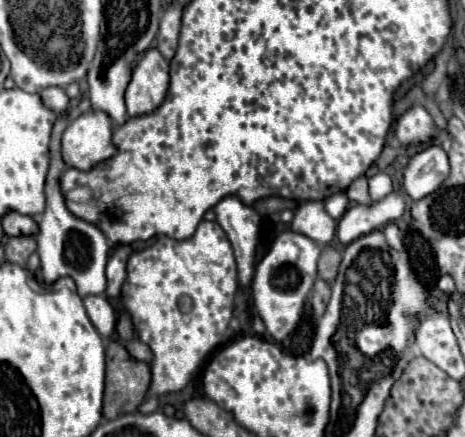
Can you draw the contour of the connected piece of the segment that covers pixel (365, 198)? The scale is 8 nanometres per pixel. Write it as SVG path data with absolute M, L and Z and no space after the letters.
M366 176L354 180L354 184L350 184L350 188L346 190L346 196L350 202L356 202L356 204L364 204L364 206L370 206L372 204L372 198L368 194L368 184L366 184Z

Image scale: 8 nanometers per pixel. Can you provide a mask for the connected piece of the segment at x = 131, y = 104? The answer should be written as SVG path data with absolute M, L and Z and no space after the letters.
M148 50L132 72L126 90L128 116L142 116L154 112L168 92L168 60L156 50Z

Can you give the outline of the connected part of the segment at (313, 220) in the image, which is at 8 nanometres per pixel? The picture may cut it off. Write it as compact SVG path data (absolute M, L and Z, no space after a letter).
M308 200L308 202L302 202L302 206L298 208L294 220L290 222L290 228L314 240L316 244L328 244L334 238L336 222L326 214L322 202Z

